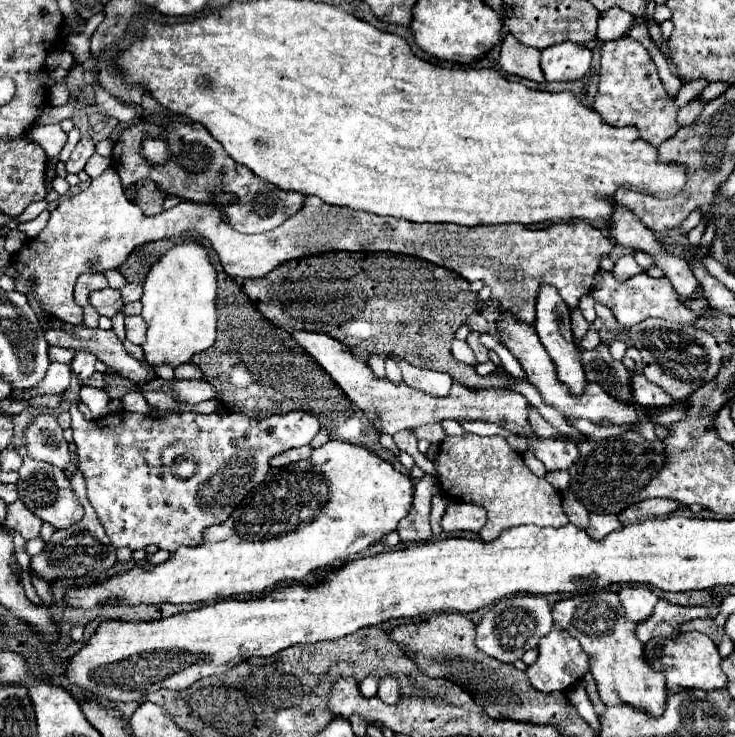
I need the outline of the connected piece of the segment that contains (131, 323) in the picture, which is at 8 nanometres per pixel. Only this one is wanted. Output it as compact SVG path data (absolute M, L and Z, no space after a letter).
M125 316L125 332L127 332L127 340L143 346L145 336L147 336L147 324L141 316Z

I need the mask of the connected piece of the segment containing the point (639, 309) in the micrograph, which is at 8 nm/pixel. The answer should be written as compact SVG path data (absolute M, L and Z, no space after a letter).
M599 270L597 276L595 276L595 282L593 282L591 296L597 302L601 302L603 306L607 306L621 326L633 326L633 324L637 324L645 318L651 318L651 316L673 320L673 322L687 322L687 324L695 322L693 312L683 308L681 298L677 296L677 292L669 284L669 280L667 278L651 278L645 272L635 274L627 280L617 280L613 272Z

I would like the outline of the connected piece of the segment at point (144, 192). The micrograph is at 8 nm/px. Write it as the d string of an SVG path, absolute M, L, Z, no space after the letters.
M139 180L137 184L137 206L141 206L141 210L147 214L147 216L153 216L153 214L159 214L163 212L163 200L167 198L167 194L151 180Z

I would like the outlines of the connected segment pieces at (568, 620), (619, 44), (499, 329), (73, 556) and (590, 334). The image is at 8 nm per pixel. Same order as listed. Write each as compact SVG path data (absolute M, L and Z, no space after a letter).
M587 592L555 602L553 624L581 642L581 648L589 656L589 666L597 682L599 696L605 704L627 702L633 706L645 706L649 712L661 714L665 710L667 698L665 676L661 676L661 672L653 672L645 664L643 644L635 636L635 624L621 614L621 604L615 592Z
M625 36L613 42L603 42L599 46L601 56L601 80L595 96L593 108L601 114L601 118L611 126L637 126L641 136L651 144L659 146L667 138L675 136L679 130L675 98L667 94L655 62L649 52L637 40Z
M501 312L499 318L495 320L495 338L519 360L521 368L527 374L527 380L539 390L543 402L547 406L553 406L559 414L563 414L565 418L585 418L593 424L601 424L601 422L609 422L609 426L623 426L623 428L633 428L633 426L641 426L645 422L649 422L649 418L653 418L657 412L661 412L663 408L645 408L639 406L635 402L625 402L619 400L611 394L607 394L599 384L595 382L587 382L581 394L573 394L567 384L563 384L557 376L557 366L551 360L551 356L545 352L543 344L537 338L535 328L521 320L519 316L515 316L513 312Z
M71 442L69 444L69 452L71 452L71 458L75 460L75 472L71 476L71 486L73 486L73 492L77 494L79 502L83 504L85 508L85 518L77 524L71 524L69 528L65 530L57 530L51 538L51 542L47 542L45 550L37 556L31 558L31 568L45 580L57 580L57 578L75 578L75 576L85 576L89 572L103 572L103 570L109 570L117 556L115 556L115 548L109 544L109 538L105 536L105 530L101 528L101 522L97 520L97 514L95 510L91 508L89 500L87 500L87 492L85 492L85 478L81 476L81 470L79 470L79 462L77 462L77 446Z
M591 326L589 330L587 330L587 334L581 338L581 342L579 342L579 352L585 352L585 350L593 350L597 344L599 344L601 340L599 340L599 332Z

